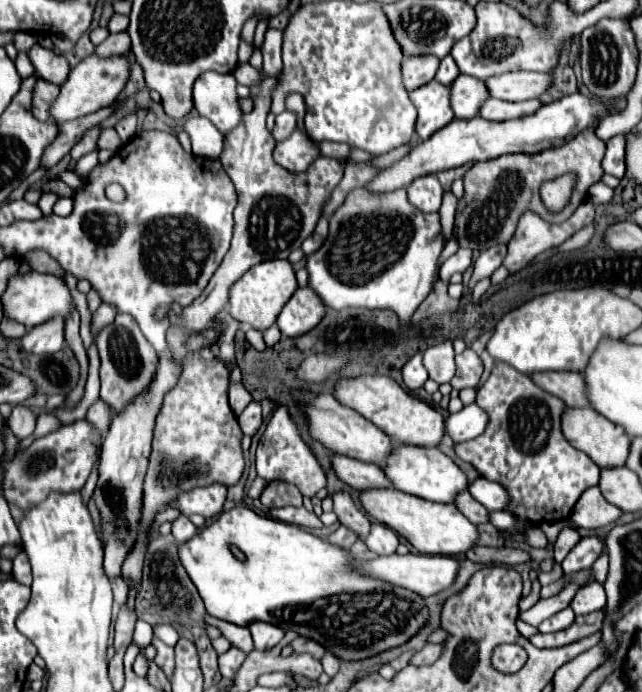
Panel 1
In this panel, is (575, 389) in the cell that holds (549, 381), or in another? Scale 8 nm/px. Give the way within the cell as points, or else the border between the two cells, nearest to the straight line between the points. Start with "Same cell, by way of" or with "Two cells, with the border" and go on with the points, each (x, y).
Same cell, by way of (562, 384)

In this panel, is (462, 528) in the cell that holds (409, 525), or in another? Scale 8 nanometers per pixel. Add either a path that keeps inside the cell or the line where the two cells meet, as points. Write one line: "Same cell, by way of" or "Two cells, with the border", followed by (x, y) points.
Same cell, by way of (435, 533)

